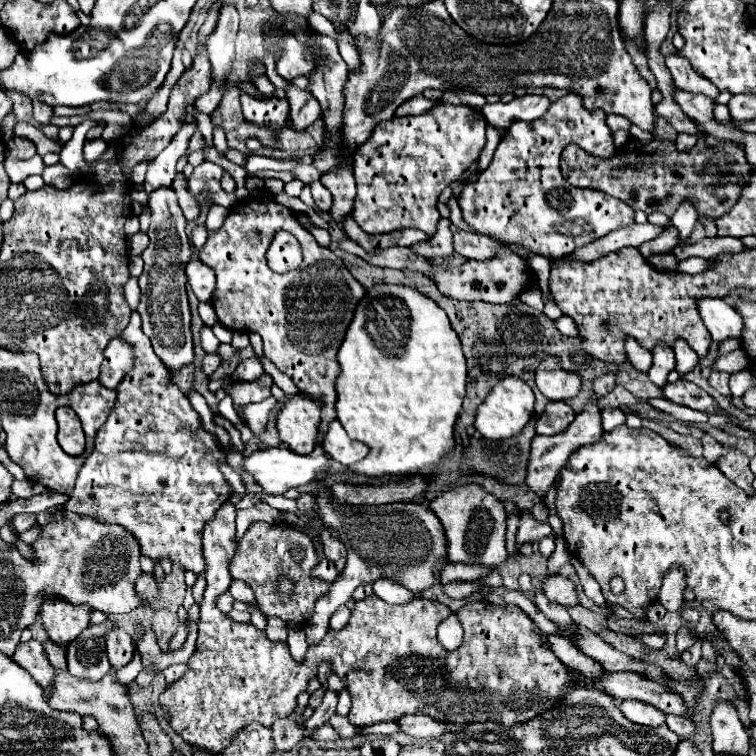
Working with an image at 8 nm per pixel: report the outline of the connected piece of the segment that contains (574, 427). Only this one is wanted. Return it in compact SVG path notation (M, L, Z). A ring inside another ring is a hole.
M588 405L584 407L584 411L580 415L576 415L576 419L572 421L572 425L568 425L562 433L546 437L546 435L536 435L532 439L532 451L530 451L530 461L528 461L528 469L526 469L526 485L532 489L537 495L544 498L548 487L552 485L552 481L556 479L558 471L566 465L566 459L570 459L570 455L588 443L596 443L602 437L602 425L600 425L600 409L596 405Z

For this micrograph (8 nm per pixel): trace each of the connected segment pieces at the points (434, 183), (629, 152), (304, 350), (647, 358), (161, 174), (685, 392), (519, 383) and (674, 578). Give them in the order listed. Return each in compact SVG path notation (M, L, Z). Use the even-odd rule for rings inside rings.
M438 105L436 109L430 109L422 115L412 117L394 117L384 123L378 123L374 127L370 139L362 145L358 145L358 151L352 155L352 167L356 177L356 189L358 195L354 199L354 221L370 235L382 235L392 233L398 229L420 229L426 235L436 233L436 225L440 219L440 213L436 209L438 195L456 181L470 163L478 157L486 143L486 119L482 111L464 107L464 105Z
M710 135L698 139L690 155L678 153L674 143L668 139L654 139L650 143L630 139L610 159L596 159L576 145L570 145L562 151L560 167L570 185L604 191L616 199L622 199L632 209L642 209L646 215L654 211L672 215L682 201L692 199L700 215L720 217L736 203L742 187L752 175L752 167L746 163L742 147Z
M268 189L254 191L246 201L250 203L236 203L230 209L224 225L208 233L208 241L200 249L200 261L216 273L212 307L218 321L230 329L260 333L264 355L286 373L302 393L324 403L334 403L338 347L366 291L344 267L342 259L332 249L320 247L310 231L298 223L294 211L278 205ZM280 229L292 233L302 245L304 261L294 273L278 275L266 265L264 255L268 243Z
M628 335L624 339L626 343L626 355L628 355L628 361L638 369L638 371L648 371L650 365L652 365L652 353L648 349L644 349L632 335Z
M184 123L180 127L180 131L174 135L174 139L170 141L170 145L150 163L148 173L146 173L146 181L144 181L144 191L154 191L160 185L170 185L176 173L176 163L178 159L188 151L188 143L190 137L196 131L196 123Z
M678 379L676 383L666 383L662 393L666 399L680 403L680 405L686 405L696 411L710 411L710 413L718 411L712 397L706 391L702 391L696 383L686 381L686 379Z
M504 377L494 389L492 393L486 397L486 401L478 407L476 411L476 431L486 437L488 441L506 441L514 435L518 435L526 423L532 419L534 415L534 393L532 389L518 377Z
M672 567L662 581L658 603L666 607L666 611L678 611L682 607L682 591L686 589L684 581L684 569Z

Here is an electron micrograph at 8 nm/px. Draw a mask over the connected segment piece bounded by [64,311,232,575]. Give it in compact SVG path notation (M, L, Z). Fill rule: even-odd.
M132 311L128 327L122 331L122 339L134 345L136 349L136 363L134 369L122 379L118 385L118 401L108 417L108 421L102 425L102 429L96 435L96 445L94 451L86 457L80 475L76 479L76 487L64 505L64 509L98 519L100 523L116 523L120 527L126 527L130 531L142 549L142 555L160 561L160 559L170 559L172 563L178 563L182 569L190 569L196 575L202 575L206 571L206 559L202 553L202 527L206 521L214 519L214 513L222 503L226 503L232 495L232 489L224 475L220 473L220 463L226 463L226 451L220 447L218 437L204 429L200 415L192 409L188 397L178 389L178 385L172 379L172 373L164 363L154 355L154 349L150 345L150 339L142 333L142 319L138 311ZM120 451L152 451L152 453L166 453L172 459L178 461L180 467L180 479L176 479L174 485L164 487L158 493L126 493L110 483L110 473L108 473L108 461L118 455Z

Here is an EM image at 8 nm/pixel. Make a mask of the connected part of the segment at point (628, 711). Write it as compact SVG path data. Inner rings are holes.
M626 699L620 705L622 713L626 715L628 721L638 723L638 725L646 725L646 727L658 727L664 723L664 713L658 711L656 707L642 703L642 701L634 701L634 699Z

